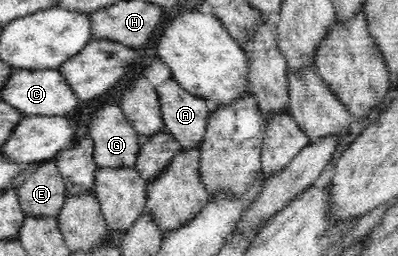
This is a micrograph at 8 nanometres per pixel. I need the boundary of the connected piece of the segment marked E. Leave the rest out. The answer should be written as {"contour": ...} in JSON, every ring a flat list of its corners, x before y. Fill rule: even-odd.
{"contour":[[50,159,30,165,24,168,24,173,16,189,25,214,57,220,69,193,55,161]]}

